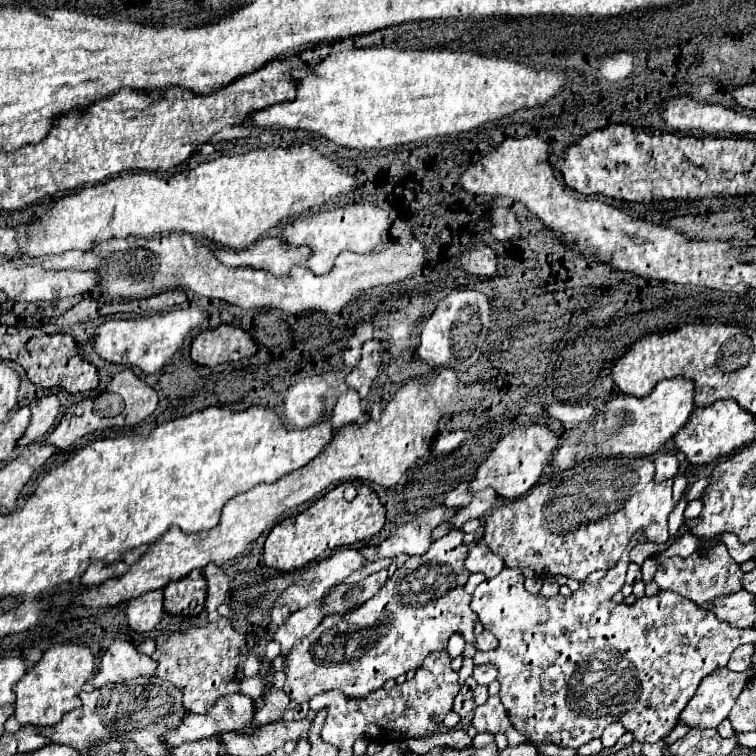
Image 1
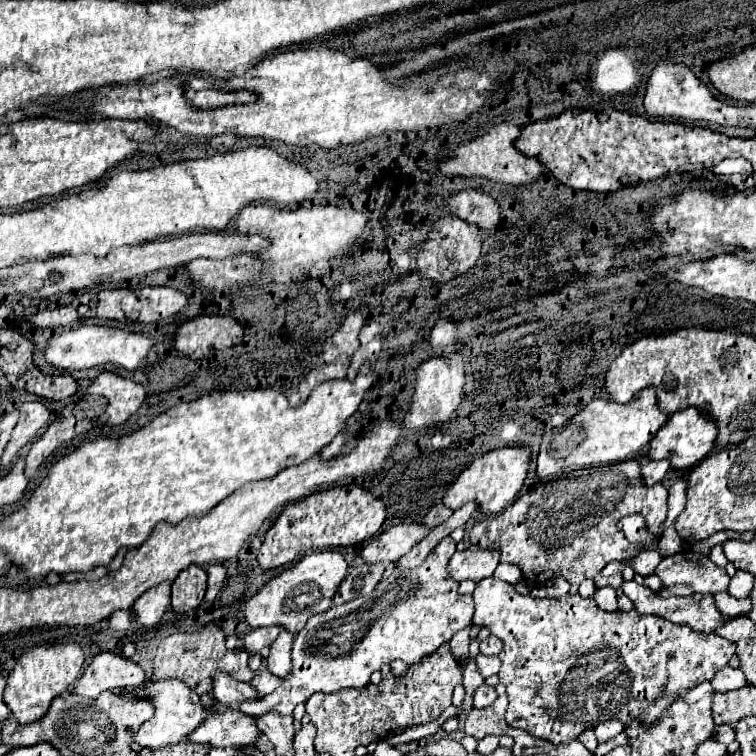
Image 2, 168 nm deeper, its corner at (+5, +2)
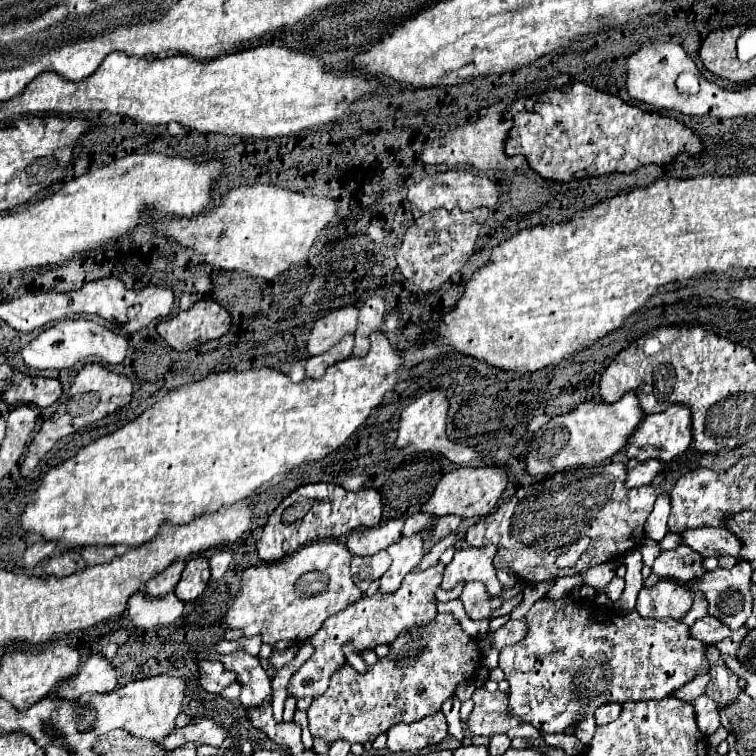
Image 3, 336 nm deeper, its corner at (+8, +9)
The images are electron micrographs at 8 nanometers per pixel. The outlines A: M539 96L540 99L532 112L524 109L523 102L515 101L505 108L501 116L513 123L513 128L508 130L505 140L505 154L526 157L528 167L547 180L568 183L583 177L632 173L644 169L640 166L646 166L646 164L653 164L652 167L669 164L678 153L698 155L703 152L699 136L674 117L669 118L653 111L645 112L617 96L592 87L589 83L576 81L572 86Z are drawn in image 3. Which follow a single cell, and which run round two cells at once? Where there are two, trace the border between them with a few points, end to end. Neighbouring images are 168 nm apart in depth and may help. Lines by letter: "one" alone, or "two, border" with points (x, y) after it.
A: one

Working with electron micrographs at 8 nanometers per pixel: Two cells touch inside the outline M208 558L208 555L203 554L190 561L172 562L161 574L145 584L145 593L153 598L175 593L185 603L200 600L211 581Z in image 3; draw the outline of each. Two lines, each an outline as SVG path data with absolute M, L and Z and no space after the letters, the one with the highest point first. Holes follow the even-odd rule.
M203 554L187 561L175 589L175 596L180 601L188 603L202 598L205 588L211 581L208 558L208 555Z
M185 560L172 562L161 574L151 578L151 580L145 584L145 593L153 598L163 598L163 596L168 595L168 593L175 593L176 585L178 585L178 581L180 581L186 563L187 561Z

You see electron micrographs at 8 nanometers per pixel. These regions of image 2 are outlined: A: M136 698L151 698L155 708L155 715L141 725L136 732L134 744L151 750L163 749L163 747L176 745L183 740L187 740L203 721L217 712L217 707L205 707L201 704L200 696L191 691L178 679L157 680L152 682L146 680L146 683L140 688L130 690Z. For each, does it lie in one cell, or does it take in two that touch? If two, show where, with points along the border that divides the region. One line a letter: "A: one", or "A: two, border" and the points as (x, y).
A: one

